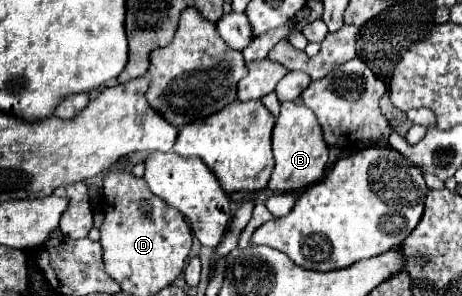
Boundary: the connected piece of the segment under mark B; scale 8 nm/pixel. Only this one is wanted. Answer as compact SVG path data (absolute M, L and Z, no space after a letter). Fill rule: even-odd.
M283 101L281 103L281 113L275 121L273 129L273 155L275 155L275 169L269 181L269 189L277 193L287 193L287 191L299 191L315 181L321 179L327 163L327 143L321 133L321 125L301 101Z

